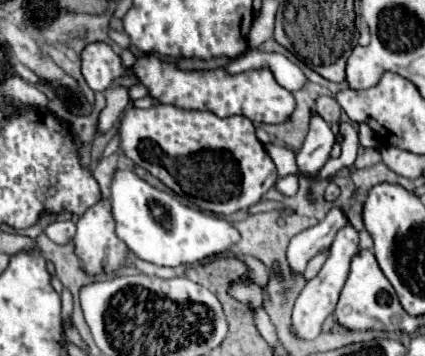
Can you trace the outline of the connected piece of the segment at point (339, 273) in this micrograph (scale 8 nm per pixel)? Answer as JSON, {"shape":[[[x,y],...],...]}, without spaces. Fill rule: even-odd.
{"shape":[[[349,224],[349,228],[341,228],[341,232],[337,232],[333,244],[331,244],[331,254],[327,258],[327,262],[323,264],[323,268],[317,272],[315,278],[311,278],[307,282],[307,286],[303,288],[303,292],[299,294],[295,308],[293,308],[293,330],[297,336],[305,338],[305,340],[313,340],[319,336],[321,332],[321,324],[323,320],[333,314],[335,304],[339,300],[339,292],[347,280],[349,274],[349,264],[353,260],[353,256],[359,252],[359,234],[357,230]]]}

